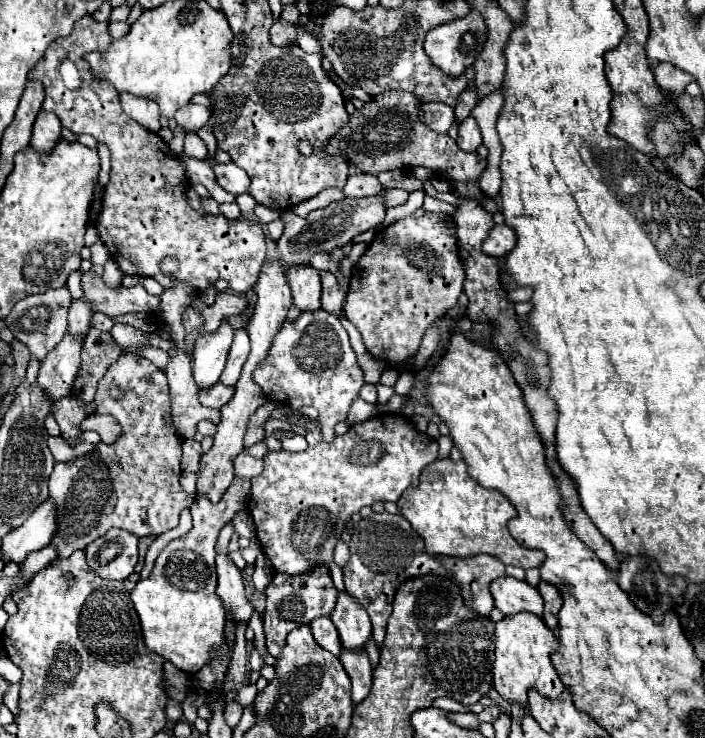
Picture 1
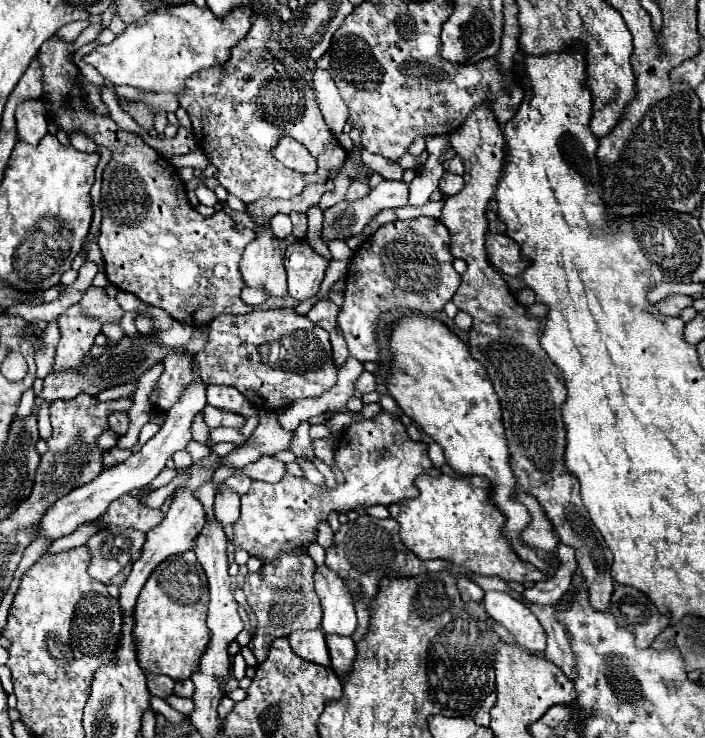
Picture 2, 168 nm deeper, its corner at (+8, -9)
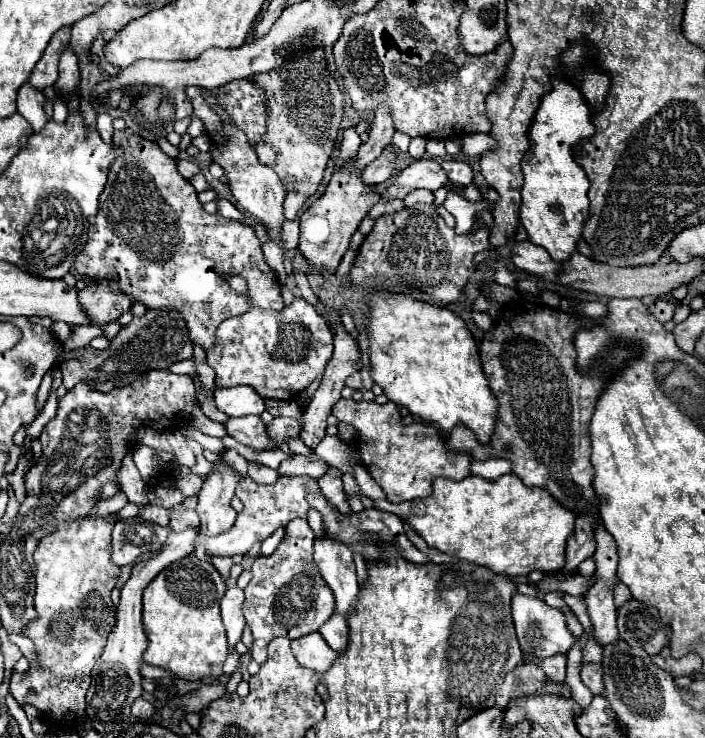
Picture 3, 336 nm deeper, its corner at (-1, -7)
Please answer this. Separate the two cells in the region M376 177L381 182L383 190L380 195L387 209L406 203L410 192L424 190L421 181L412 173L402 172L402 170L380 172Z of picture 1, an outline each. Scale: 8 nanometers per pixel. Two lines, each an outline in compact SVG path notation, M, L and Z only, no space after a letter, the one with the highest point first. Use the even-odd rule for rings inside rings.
M391 170L390 172L380 172L376 177L381 182L382 189L390 190L405 190L405 192L422 191L423 183L416 179L416 177L409 172L402 172L402 170Z
M383 189L380 192L381 197L383 197L383 201L385 201L385 207L391 208L401 204L404 204L408 201L409 193L405 192L405 190L386 190Z

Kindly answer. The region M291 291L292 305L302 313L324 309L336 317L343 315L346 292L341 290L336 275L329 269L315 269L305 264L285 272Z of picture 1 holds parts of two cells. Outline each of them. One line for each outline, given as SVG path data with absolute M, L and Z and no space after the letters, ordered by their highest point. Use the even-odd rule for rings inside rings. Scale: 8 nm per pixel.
M305 264L294 266L285 272L286 283L291 291L292 305L302 313L321 309L321 279L318 269Z
M318 269L321 279L321 309L336 317L343 315L346 292L341 290L336 275L329 269Z

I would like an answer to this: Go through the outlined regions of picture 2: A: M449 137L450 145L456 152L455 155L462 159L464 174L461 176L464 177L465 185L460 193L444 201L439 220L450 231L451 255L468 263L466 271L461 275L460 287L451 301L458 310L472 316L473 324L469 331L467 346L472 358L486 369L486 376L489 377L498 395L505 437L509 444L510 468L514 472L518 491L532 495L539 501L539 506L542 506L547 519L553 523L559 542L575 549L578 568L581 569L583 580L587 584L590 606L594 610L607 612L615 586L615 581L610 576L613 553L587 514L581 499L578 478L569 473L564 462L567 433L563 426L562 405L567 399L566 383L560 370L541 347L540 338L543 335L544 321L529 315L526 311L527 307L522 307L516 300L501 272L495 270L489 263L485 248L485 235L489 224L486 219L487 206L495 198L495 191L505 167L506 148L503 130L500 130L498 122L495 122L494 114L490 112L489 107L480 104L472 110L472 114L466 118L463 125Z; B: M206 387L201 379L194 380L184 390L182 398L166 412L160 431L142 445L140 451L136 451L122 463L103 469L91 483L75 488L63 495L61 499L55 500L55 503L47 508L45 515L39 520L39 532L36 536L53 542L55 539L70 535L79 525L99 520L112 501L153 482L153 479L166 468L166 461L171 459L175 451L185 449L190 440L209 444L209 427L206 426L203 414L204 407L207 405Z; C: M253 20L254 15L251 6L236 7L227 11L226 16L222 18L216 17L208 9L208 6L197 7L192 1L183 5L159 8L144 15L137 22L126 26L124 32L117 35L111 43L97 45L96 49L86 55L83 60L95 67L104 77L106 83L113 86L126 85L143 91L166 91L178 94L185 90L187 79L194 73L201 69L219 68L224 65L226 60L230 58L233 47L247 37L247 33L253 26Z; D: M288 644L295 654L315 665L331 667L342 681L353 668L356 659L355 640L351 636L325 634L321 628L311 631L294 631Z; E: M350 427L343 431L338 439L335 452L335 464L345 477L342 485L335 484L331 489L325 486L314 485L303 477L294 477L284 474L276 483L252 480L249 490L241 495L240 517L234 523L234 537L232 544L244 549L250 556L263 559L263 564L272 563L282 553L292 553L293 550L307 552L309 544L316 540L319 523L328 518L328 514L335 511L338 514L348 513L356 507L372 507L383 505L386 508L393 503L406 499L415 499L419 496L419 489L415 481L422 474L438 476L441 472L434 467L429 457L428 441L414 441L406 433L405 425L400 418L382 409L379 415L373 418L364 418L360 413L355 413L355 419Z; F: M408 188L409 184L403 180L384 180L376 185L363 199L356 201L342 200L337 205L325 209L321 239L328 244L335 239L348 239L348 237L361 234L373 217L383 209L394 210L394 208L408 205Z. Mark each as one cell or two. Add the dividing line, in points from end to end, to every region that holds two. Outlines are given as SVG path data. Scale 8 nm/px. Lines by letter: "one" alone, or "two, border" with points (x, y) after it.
A: one
B: two, border (202, 412), (200, 411), (190, 423), (193, 438)
C: one
D: two, border (325, 634), (324, 639), (331, 666)
E: one
F: one

